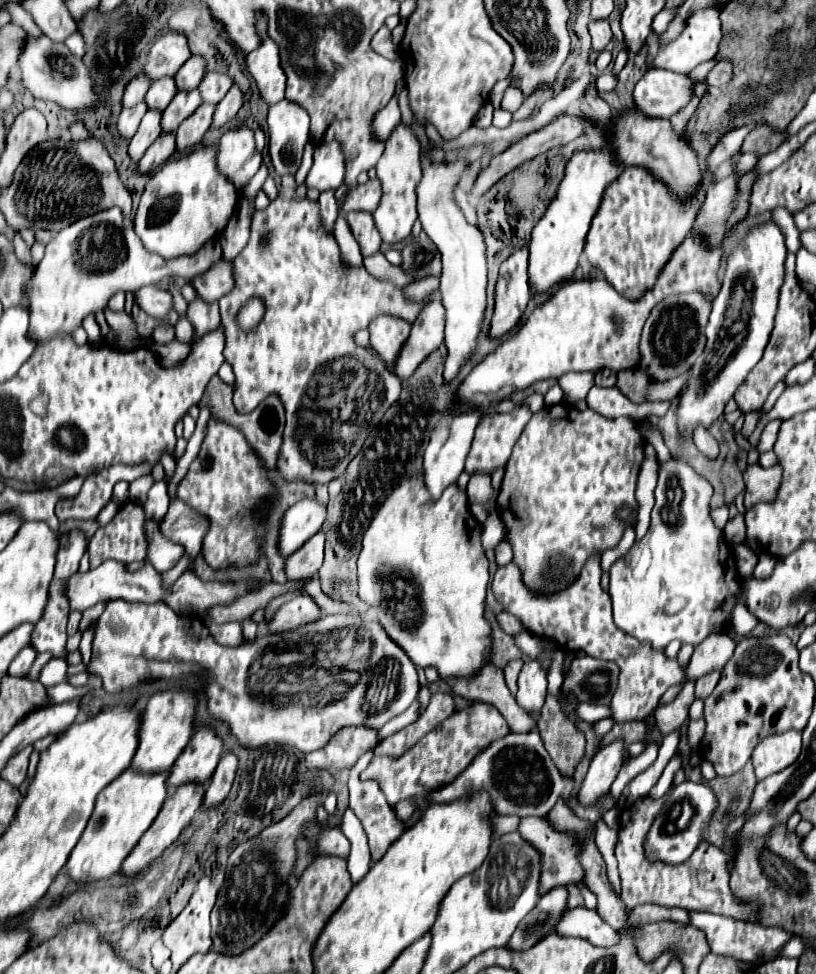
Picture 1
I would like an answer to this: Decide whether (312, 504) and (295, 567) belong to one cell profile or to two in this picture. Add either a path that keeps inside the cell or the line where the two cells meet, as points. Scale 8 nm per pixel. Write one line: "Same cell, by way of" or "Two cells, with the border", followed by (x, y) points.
Two cells, with the border (286, 558), (292, 555), (294, 551), (300, 549), (308, 539), (311, 539), (320, 531)

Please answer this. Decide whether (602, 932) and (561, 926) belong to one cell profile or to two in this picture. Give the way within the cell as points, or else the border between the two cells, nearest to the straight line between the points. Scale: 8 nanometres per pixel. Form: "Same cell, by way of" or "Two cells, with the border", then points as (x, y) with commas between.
Same cell, by way of (591, 930)

